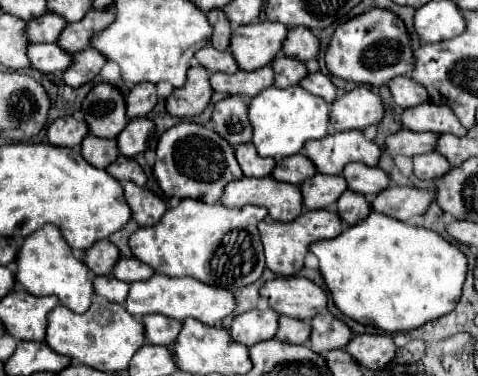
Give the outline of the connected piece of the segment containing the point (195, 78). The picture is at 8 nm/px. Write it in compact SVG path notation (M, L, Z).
M193 65L187 71L185 85L173 89L173 93L165 99L165 109L173 117L195 117L209 105L211 95L213 91L209 85L207 69Z

